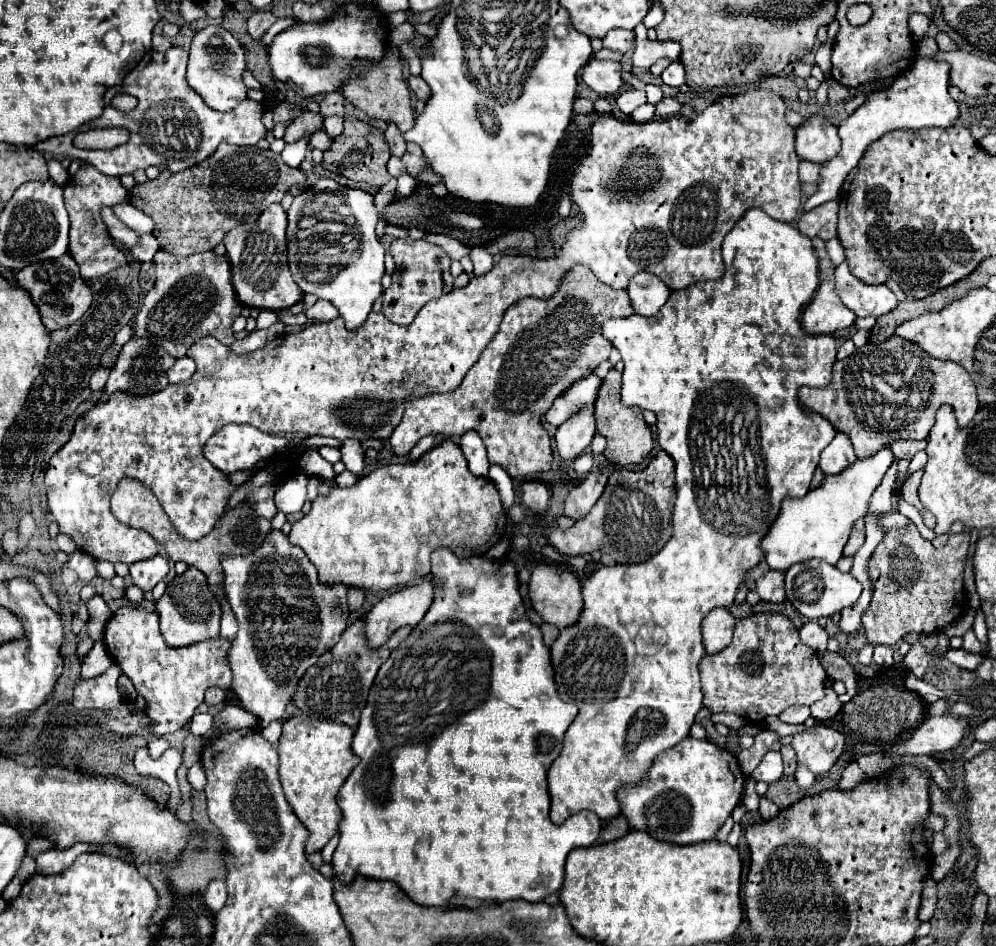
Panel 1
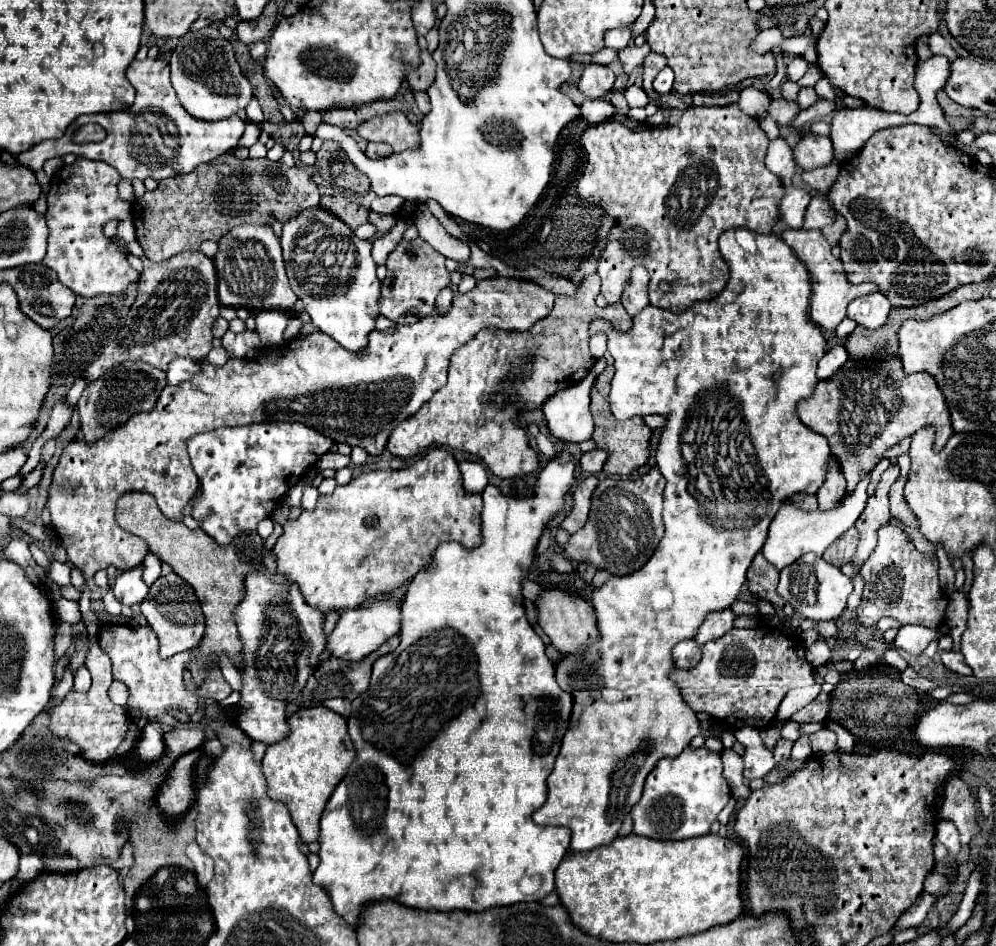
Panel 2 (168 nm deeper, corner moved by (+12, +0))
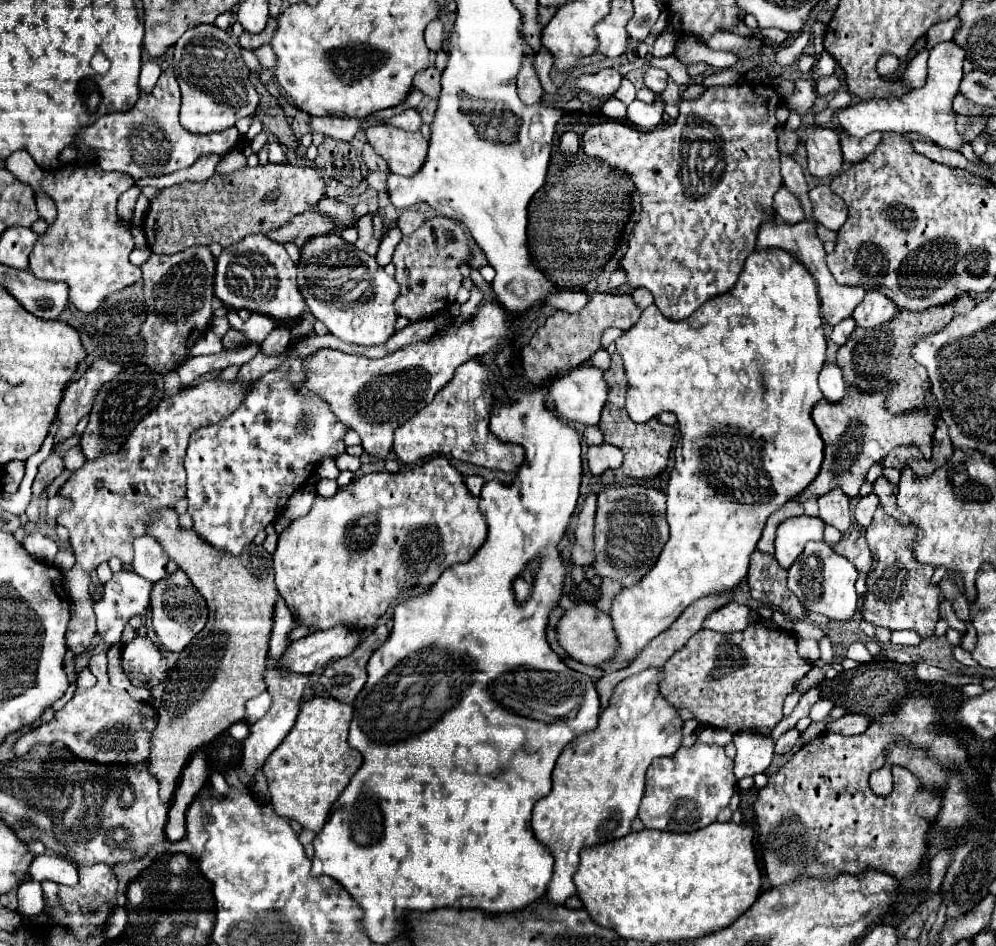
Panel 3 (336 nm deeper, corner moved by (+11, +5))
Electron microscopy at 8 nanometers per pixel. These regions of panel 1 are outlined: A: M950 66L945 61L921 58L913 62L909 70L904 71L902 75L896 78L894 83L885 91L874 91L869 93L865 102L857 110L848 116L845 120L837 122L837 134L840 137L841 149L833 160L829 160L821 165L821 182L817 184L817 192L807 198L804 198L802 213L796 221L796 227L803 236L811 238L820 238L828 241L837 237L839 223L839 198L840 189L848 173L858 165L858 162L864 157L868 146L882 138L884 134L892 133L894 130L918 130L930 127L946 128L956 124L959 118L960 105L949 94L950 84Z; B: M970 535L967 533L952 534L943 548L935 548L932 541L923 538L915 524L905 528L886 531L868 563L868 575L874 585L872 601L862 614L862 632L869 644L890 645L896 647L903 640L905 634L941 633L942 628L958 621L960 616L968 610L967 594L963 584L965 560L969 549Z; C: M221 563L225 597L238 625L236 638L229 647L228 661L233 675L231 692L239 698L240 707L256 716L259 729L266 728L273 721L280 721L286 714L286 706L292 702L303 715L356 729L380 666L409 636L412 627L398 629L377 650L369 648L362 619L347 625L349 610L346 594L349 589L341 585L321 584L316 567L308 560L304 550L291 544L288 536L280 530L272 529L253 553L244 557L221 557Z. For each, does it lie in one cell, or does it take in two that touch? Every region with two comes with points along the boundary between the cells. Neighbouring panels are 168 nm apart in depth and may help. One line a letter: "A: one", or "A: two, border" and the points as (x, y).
A: two, border (836, 200), (825, 201), (808, 211), (802, 212)
B: one
C: two, border (347, 625), (332, 647), (296, 683), (293, 701)

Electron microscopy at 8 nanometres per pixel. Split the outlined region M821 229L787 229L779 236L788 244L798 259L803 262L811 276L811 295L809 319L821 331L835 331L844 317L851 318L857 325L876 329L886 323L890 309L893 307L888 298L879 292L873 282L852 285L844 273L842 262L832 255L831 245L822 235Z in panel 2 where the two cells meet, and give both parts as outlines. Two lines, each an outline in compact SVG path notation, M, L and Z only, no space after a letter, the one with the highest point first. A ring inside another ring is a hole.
M787 229L779 236L788 244L798 259L803 262L811 276L811 295L809 303L809 319L821 331L835 331L838 323L847 317L847 306L852 299L865 294L878 292L879 287L873 282L852 285L844 273L842 262L832 255L831 245L822 235L821 229Z
M873 292L852 299L847 306L847 318L857 325L876 329L886 323L892 307L882 292Z

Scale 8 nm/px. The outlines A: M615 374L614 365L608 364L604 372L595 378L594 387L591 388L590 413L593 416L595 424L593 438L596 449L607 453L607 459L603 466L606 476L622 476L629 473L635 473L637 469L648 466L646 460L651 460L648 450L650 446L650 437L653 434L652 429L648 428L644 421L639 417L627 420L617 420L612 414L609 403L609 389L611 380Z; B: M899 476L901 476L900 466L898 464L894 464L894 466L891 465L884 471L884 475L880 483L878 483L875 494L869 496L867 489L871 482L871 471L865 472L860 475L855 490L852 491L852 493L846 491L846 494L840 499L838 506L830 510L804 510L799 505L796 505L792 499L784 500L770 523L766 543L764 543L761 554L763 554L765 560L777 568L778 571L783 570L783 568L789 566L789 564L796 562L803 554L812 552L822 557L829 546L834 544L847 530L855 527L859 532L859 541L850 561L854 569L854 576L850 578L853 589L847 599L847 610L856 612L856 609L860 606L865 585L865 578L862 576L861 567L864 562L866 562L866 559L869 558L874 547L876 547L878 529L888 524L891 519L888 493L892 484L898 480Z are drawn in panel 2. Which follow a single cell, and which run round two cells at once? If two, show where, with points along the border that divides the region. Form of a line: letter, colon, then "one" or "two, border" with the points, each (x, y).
A: one
B: two, border (869, 496), (863, 510), (855, 520), (855, 526)

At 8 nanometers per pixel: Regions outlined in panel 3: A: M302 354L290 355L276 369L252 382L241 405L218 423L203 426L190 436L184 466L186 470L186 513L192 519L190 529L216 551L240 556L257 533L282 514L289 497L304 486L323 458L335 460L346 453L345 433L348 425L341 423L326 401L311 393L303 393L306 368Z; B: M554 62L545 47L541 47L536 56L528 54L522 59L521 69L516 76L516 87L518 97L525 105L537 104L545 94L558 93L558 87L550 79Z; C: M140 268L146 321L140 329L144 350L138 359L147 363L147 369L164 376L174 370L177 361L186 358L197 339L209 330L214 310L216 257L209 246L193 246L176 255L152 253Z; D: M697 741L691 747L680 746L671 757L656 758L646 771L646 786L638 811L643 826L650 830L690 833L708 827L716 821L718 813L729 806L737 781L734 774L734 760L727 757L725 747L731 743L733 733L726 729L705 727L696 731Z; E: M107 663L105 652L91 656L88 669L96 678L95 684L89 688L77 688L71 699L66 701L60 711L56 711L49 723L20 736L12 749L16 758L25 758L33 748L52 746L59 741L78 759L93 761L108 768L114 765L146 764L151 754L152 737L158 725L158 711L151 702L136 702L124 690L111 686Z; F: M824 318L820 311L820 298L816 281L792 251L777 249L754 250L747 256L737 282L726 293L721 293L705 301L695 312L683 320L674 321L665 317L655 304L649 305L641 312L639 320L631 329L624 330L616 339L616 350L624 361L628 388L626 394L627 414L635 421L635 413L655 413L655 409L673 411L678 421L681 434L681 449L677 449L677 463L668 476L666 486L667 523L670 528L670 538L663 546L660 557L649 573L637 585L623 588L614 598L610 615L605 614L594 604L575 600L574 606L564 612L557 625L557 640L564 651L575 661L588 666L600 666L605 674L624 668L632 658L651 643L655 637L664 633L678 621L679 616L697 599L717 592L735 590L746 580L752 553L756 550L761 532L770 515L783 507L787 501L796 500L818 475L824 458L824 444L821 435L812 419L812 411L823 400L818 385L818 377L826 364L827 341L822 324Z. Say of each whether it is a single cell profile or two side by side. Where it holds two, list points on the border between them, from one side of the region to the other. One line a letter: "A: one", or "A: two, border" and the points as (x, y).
A: one
B: two, border (533, 57), (532, 67), (537, 74), (536, 76), (544, 94)
C: one
D: two, border (697, 744), (717, 744), (724, 748)
E: one
F: two, border (610, 615), (618, 647), (610, 660), (599, 665)

